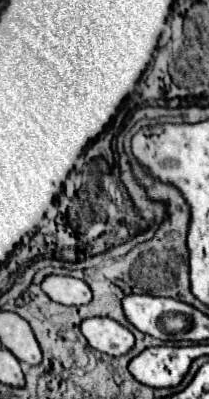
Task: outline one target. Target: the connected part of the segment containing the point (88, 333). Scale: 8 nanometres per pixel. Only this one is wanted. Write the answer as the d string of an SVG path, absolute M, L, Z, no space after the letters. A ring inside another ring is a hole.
M87 318L81 322L81 332L91 348L111 356L121 356L135 344L133 334L111 318Z

